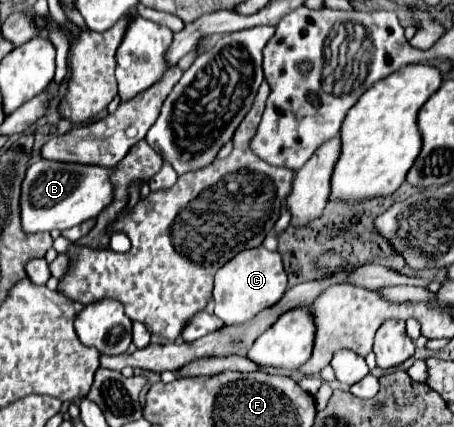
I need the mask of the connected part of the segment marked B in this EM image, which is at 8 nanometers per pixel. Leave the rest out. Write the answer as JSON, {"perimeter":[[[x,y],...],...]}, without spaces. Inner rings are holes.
{"perimeter":[[[38,161],[28,167],[22,181],[20,195],[20,223],[26,233],[40,233],[52,229],[70,229],[82,221],[96,217],[112,201],[112,183],[110,173],[114,169],[56,163],[56,161]]]}

